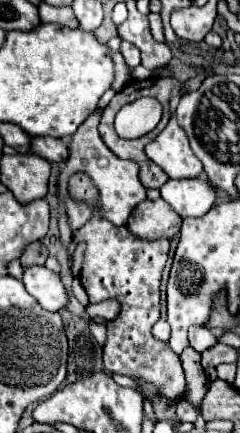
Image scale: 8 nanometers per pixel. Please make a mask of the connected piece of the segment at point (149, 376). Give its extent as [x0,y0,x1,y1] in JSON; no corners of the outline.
[70,171,186,401]

